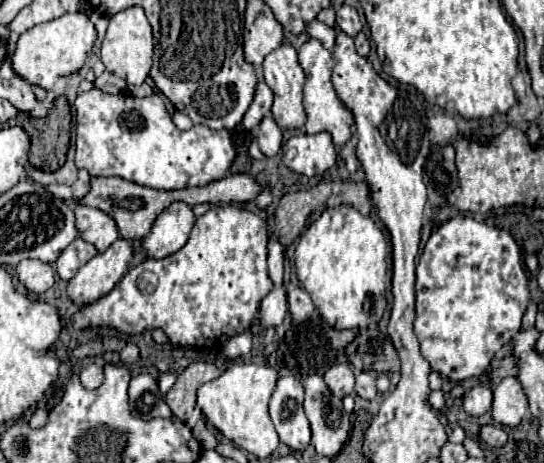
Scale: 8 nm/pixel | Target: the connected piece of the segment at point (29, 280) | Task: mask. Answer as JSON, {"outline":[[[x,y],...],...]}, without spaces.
{"outline":[[[25,259],[17,265],[17,277],[27,287],[27,291],[45,293],[55,281],[55,271],[49,263]]]}

